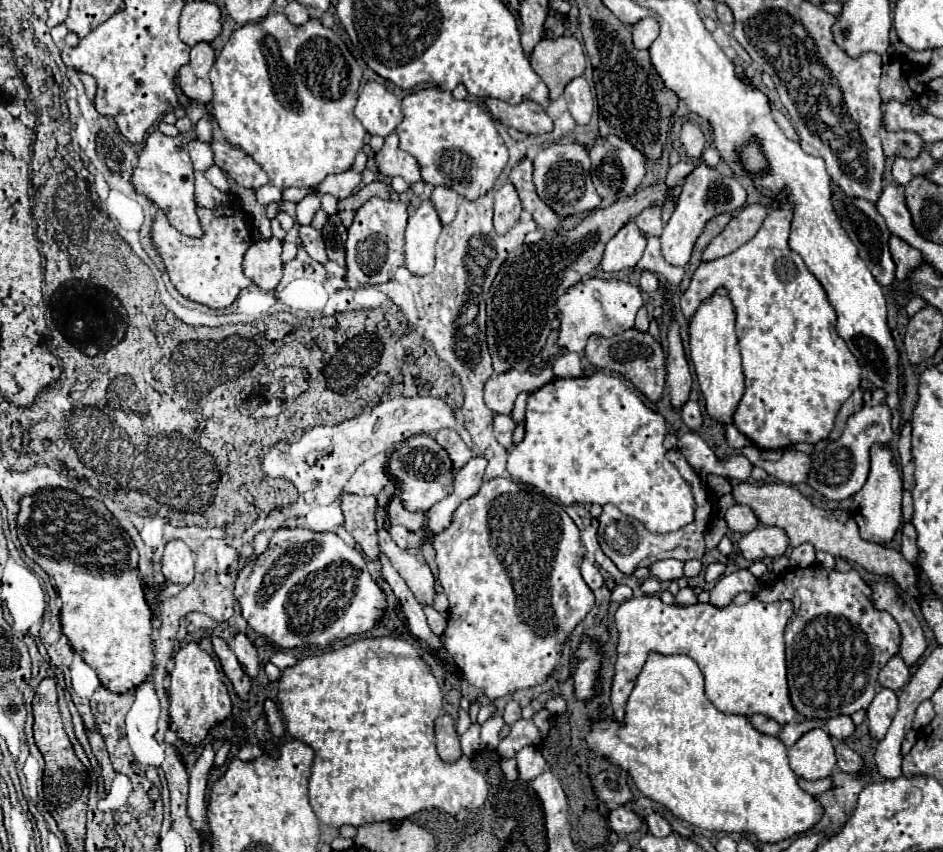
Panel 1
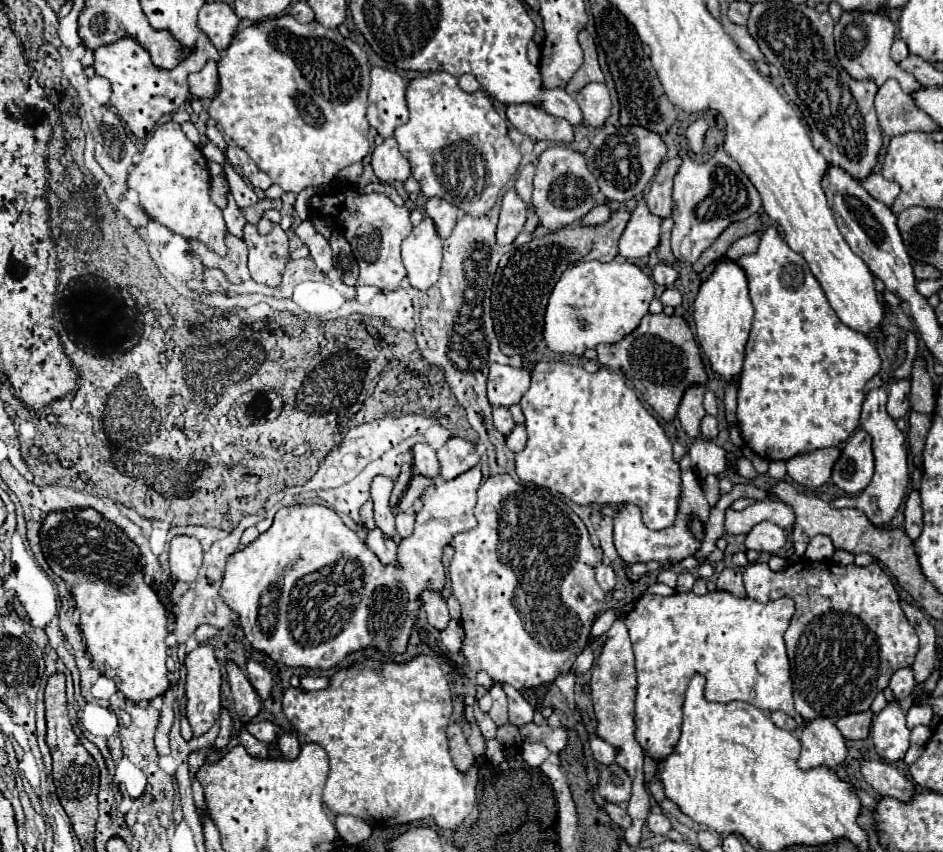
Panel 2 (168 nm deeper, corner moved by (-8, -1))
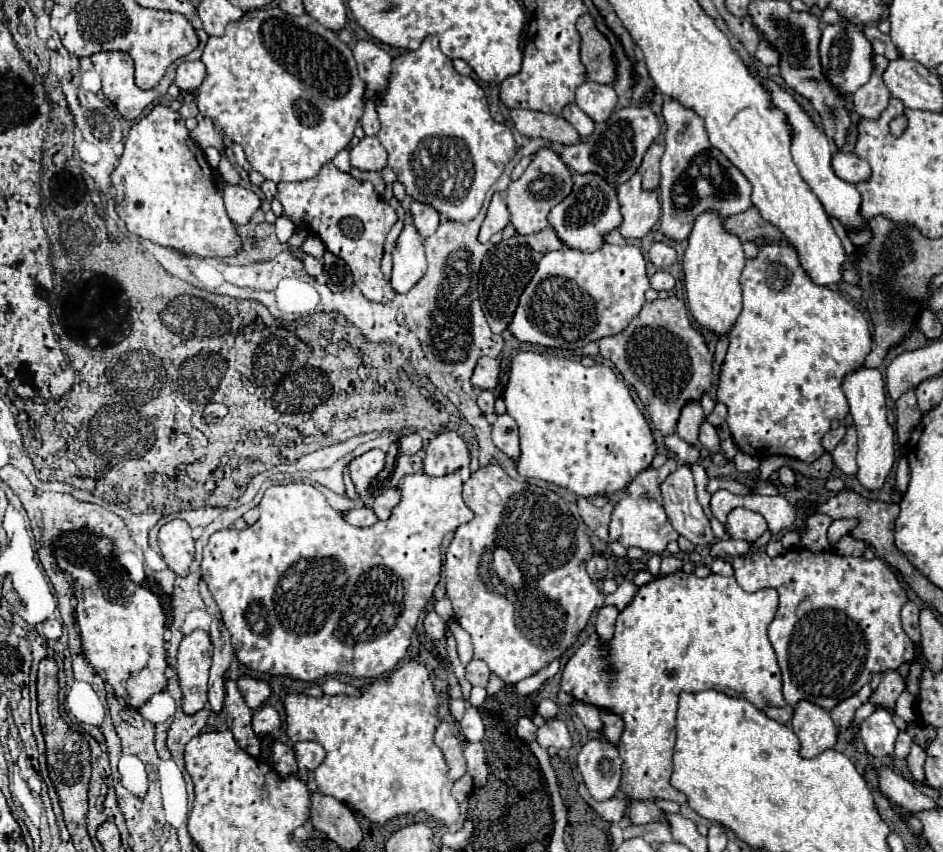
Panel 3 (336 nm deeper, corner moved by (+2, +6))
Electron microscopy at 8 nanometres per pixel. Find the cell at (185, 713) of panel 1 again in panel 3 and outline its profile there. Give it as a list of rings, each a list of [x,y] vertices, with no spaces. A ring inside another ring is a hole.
[[[204,630],[184,636],[178,650],[178,682],[184,694],[182,710],[188,716],[200,712],[208,702],[208,670],[212,660],[212,642]]]

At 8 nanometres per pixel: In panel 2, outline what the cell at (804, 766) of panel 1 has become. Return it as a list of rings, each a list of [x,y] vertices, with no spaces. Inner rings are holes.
[[[816,717],[800,733],[802,753],[798,759],[800,769],[812,767],[838,767],[846,759],[846,741],[838,727],[828,717]]]

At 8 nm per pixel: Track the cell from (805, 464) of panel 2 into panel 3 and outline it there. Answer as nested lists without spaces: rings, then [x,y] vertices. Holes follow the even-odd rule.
[[[836,428],[836,430],[830,430],[824,438],[822,438],[822,448],[826,450],[826,452],[834,452],[834,448],[838,446],[838,442],[844,438],[844,434],[846,434],[846,428]]]

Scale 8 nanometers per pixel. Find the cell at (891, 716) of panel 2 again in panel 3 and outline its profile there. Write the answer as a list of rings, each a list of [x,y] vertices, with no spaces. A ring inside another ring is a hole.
[[[882,706],[876,708],[872,712],[872,716],[868,716],[860,724],[860,736],[864,740],[866,750],[872,756],[876,756],[876,758],[890,756],[894,752],[894,742],[898,736],[898,728],[894,724],[892,712]]]

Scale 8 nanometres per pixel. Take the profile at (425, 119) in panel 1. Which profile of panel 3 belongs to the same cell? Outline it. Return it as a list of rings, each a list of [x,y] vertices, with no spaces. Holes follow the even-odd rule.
[[[428,36],[416,52],[392,60],[392,76],[386,92],[384,102],[378,106],[382,124],[378,140],[388,150],[388,166],[398,174],[398,180],[414,200],[434,206],[450,220],[470,222],[480,212],[490,186],[516,154],[510,128],[492,120],[484,90],[470,76],[460,76],[454,70],[452,60],[440,52],[434,36]]]

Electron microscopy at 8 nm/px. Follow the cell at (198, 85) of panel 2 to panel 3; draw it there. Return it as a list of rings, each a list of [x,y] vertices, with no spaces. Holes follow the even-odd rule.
[[[202,60],[196,62],[184,62],[178,66],[176,70],[176,80],[174,84],[184,90],[184,92],[194,92],[200,88],[202,80],[206,78],[206,66],[202,64]]]

